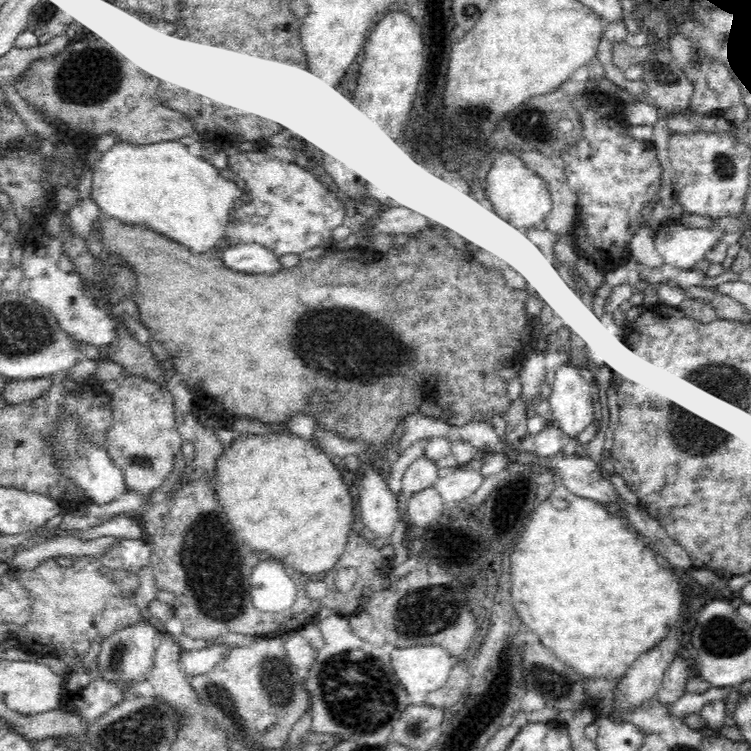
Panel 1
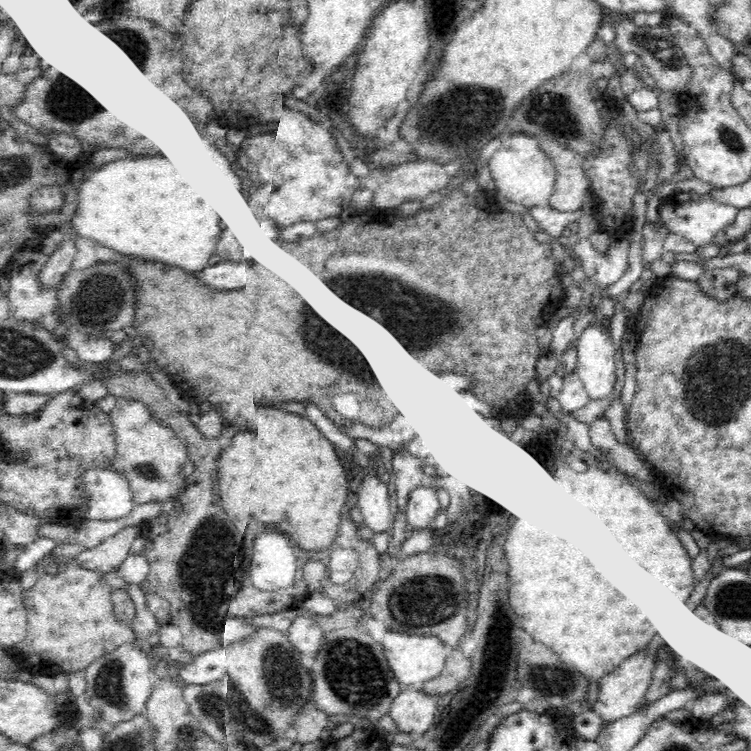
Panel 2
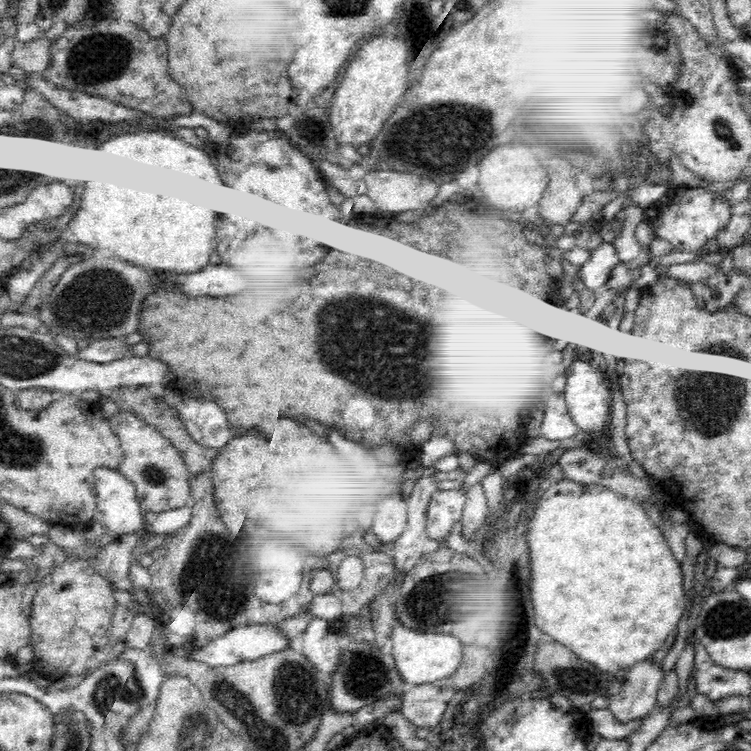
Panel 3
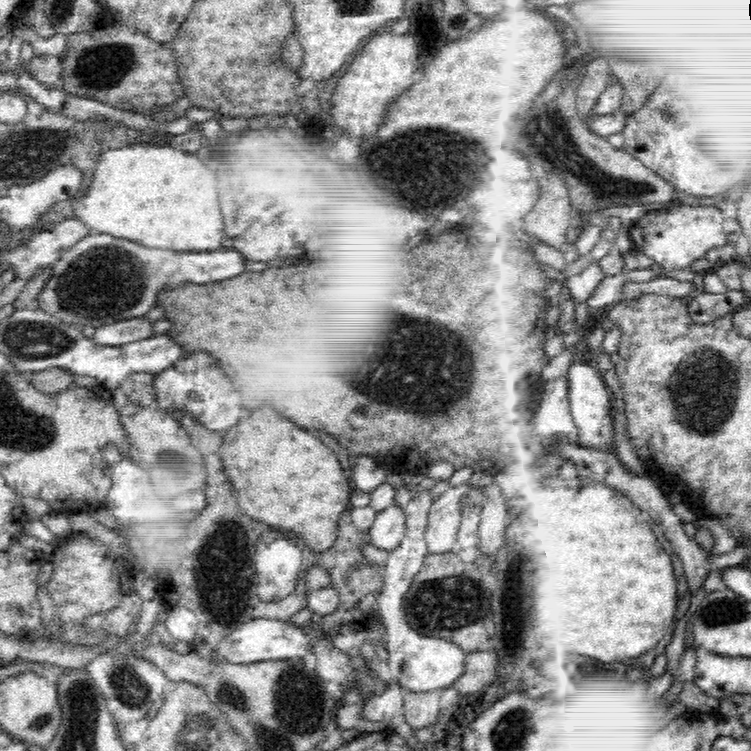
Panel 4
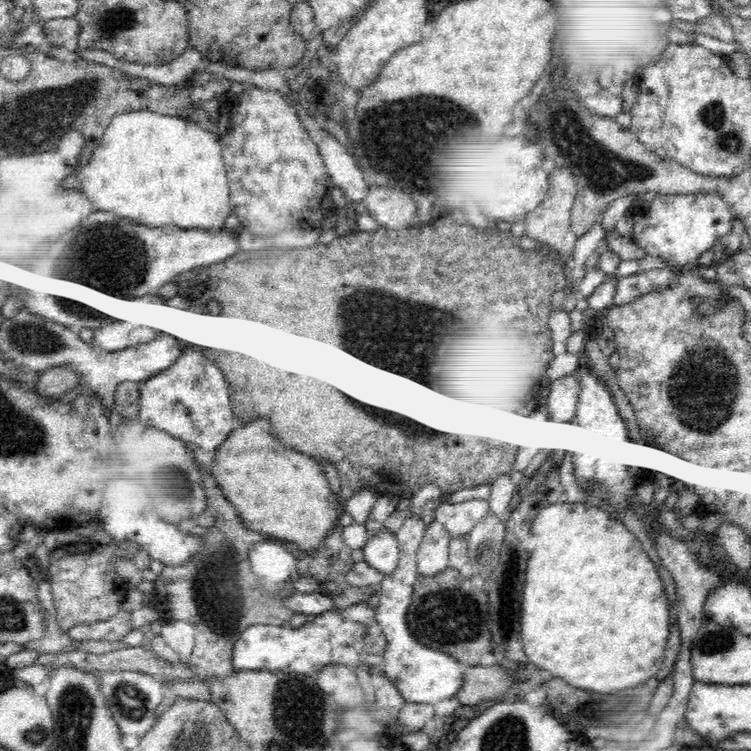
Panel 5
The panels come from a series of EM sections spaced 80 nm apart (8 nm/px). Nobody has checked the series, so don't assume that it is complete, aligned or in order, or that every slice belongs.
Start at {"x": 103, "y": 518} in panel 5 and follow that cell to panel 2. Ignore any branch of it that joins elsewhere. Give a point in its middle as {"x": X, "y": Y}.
{"x": 108, "y": 495}

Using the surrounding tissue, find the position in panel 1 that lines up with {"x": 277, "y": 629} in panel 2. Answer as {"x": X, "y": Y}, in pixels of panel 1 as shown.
{"x": 276, "y": 648}

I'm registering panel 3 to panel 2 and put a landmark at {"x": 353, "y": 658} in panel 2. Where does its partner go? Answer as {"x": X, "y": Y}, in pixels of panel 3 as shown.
{"x": 365, "y": 663}

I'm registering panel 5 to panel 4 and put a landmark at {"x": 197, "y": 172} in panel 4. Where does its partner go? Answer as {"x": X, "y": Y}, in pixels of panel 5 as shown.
{"x": 203, "y": 139}

